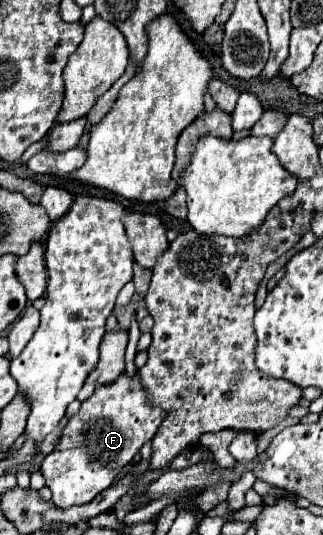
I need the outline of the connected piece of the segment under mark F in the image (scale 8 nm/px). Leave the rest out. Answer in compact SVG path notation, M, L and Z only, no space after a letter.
M122 374L116 382L98 386L98 390L82 402L78 414L68 420L52 454L42 460L40 472L52 492L54 506L64 510L88 504L114 484L118 472L122 472L140 448L154 438L164 418L166 410L150 406L138 374L132 378Z

